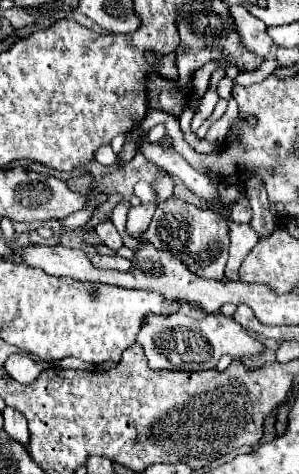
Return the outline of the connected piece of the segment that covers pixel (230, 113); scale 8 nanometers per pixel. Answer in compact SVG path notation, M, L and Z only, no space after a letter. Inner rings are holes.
M229 100L224 115L214 123L206 133L204 140L207 142L220 142L225 139L232 122L239 114L238 105L235 100Z

